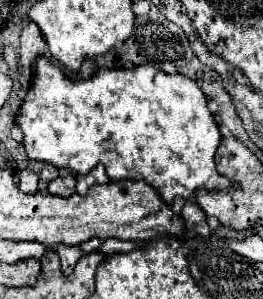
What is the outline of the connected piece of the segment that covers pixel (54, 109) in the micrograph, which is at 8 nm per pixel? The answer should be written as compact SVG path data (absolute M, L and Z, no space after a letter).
M39 57L37 63L35 63L35 69L33 69L33 79L31 79L31 91L25 95L23 99L23 105L19 109L19 115L17 115L17 125L21 127L25 139L23 139L23 145L25 145L25 151L27 151L27 157L29 159L39 159L39 161L45 161L45 163L51 163L55 167L67 167L71 173L75 175L85 175L89 173L95 165L103 163L105 169L107 169L107 175L111 181L125 181L125 179L131 179L131 181L145 181L147 185L155 187L161 195L161 199L171 205L175 197L183 197L191 203L195 203L195 193L197 189L209 189L209 191L215 191L215 189L229 189L233 187L233 181L229 181L227 177L219 175L217 173L217 167L215 167L215 151L217 147L221 145L221 133L219 133L219 125L215 121L215 115L209 111L207 107L207 97L205 93L199 89L199 85L189 79L189 77L183 77L183 75L167 75L159 69L155 69L153 65L139 65L135 67L133 71L129 69L99 69L99 73L91 79L85 79L85 81L71 81L63 75L63 71L59 67L53 67L45 57Z

